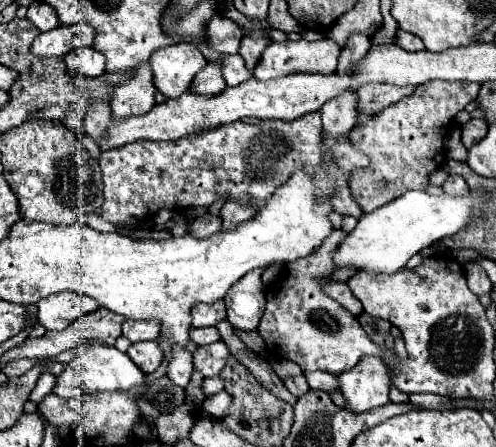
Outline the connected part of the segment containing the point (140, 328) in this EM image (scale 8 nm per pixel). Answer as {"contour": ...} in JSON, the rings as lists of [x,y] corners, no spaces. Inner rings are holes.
{"contour":[[[124,321],[122,325],[122,335],[130,339],[132,343],[138,341],[148,341],[148,339],[158,339],[158,321]]]}

